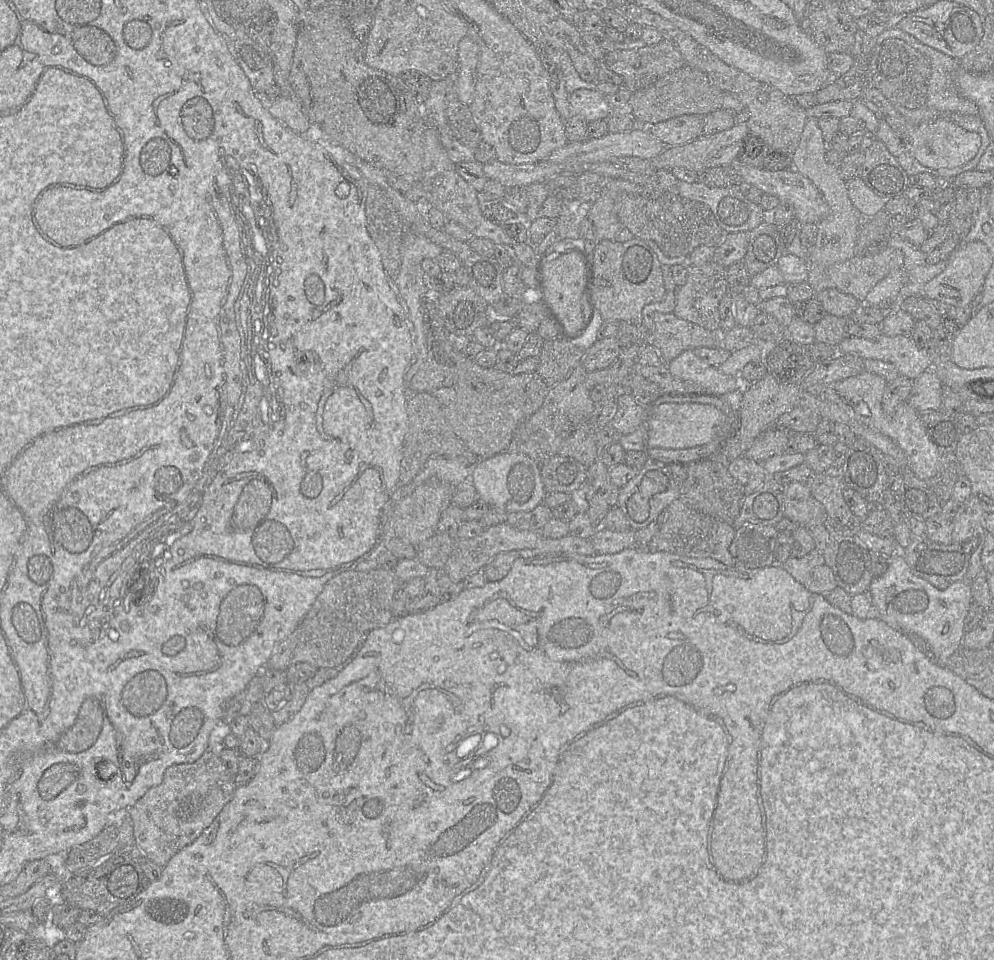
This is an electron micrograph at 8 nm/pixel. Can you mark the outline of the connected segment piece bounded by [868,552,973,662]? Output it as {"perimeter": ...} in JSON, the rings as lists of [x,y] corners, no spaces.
{"perimeter":[[[900,552],[891,556],[887,571],[873,579],[868,595],[872,603],[872,614],[905,635],[917,635],[924,639],[936,662],[946,661],[962,648],[966,632],[964,621],[973,603],[969,582],[956,581],[945,589],[938,589],[917,576]]]}

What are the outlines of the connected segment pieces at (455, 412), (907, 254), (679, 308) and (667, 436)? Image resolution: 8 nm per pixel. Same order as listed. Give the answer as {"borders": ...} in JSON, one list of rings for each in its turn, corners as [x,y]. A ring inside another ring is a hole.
{"borders":[[[[425,322],[427,358],[413,376],[409,393],[426,392],[434,396],[441,405],[444,416],[455,435],[466,448],[480,459],[487,459],[505,452],[510,445],[517,426],[542,406],[549,387],[537,373],[504,373],[494,368],[483,368],[475,360],[466,358],[455,350],[447,339],[448,332],[441,323]]],[[[892,235],[887,246],[899,249],[904,256],[903,269],[907,273],[907,283],[901,291],[901,298],[911,295],[922,295],[924,286],[931,279],[944,271],[947,260],[937,264],[929,264],[926,261],[926,254],[898,235]]],[[[715,261],[697,266],[688,266],[686,282],[676,291],[674,314],[681,319],[719,334],[719,305],[727,293],[728,285],[725,267]]],[[[665,403],[653,413],[650,433],[650,447],[668,449],[693,448],[699,444],[711,442],[714,435],[724,427],[723,414],[713,406],[686,403]]]]}

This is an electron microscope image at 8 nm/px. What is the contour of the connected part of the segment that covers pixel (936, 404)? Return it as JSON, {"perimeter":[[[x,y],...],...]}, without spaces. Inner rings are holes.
{"perimeter":[[[929,369],[913,380],[907,403],[919,413],[941,410],[943,386],[935,372]]]}

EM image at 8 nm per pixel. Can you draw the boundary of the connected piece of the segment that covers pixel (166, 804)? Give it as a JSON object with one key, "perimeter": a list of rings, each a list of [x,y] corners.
{"perimeter":[[[217,749],[206,750],[191,763],[174,764],[164,773],[162,782],[153,786],[127,811],[135,845],[148,860],[165,866],[173,855],[192,843],[231,800],[237,784],[222,763]]]}

